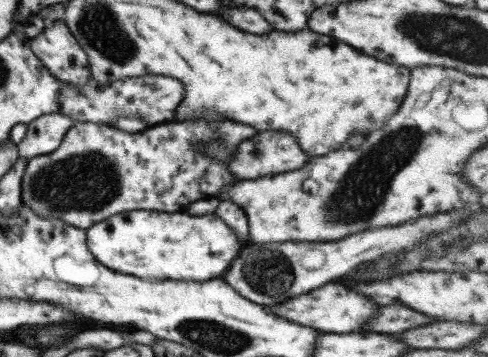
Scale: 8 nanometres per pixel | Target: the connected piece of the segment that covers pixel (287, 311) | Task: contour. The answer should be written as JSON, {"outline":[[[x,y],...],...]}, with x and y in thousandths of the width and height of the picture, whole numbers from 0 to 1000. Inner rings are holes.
{"outline":[[[670,793],[654,810],[641,810],[625,826],[596,832],[584,849],[559,854],[551,866],[559,866],[559,877],[568,877],[568,888],[584,888],[588,899],[600,899],[600,905],[613,905],[625,916],[641,916],[641,922],[654,922],[666,933],[715,933],[715,927],[736,927],[760,894],[773,854],[760,849],[756,838],[748,838],[744,826],[711,815],[703,798]]]}

